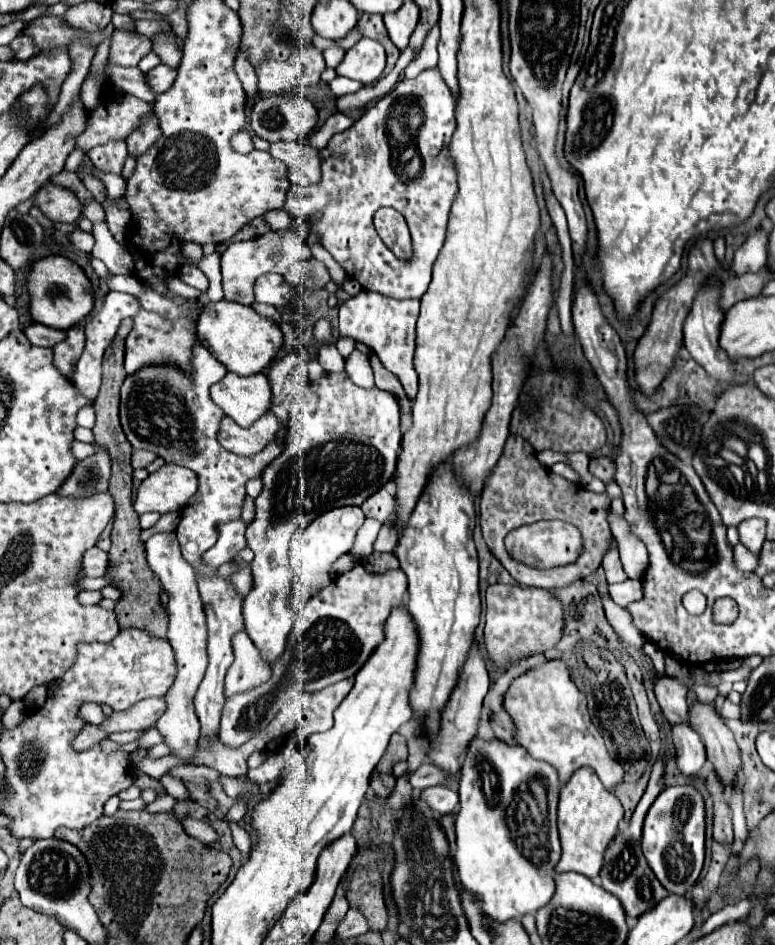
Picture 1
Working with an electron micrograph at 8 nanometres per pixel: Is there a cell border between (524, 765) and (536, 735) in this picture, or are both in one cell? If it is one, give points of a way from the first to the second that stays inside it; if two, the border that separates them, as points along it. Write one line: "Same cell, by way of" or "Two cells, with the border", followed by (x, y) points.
Two cells, with the border (516, 744), (519, 744), (521, 745), (521, 747), (524, 747), (529, 752), (529, 755), (531, 757), (550, 763), (557, 770), (561, 785)

